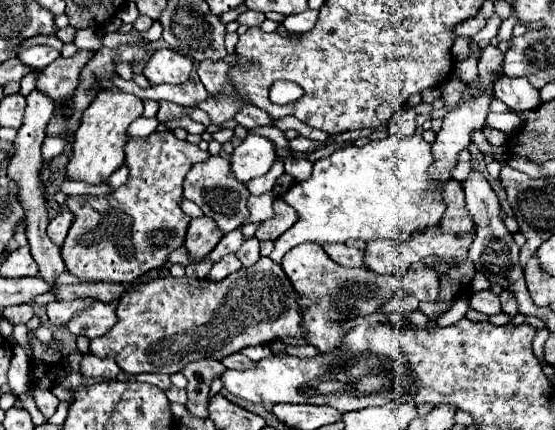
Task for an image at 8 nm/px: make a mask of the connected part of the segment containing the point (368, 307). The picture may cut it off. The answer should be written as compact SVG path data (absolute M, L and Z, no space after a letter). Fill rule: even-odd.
M300 243L292 251L288 251L282 259L282 267L290 277L294 289L302 295L300 305L304 309L304 327L308 331L306 341L320 349L320 353L328 353L340 345L344 337L344 329L338 325L344 319L354 319L362 315L374 313L388 297L396 291L414 295L418 301L436 301L438 297L438 273L424 263L416 263L408 269L404 277L376 277L370 269L344 269L336 265L326 251L316 243Z

